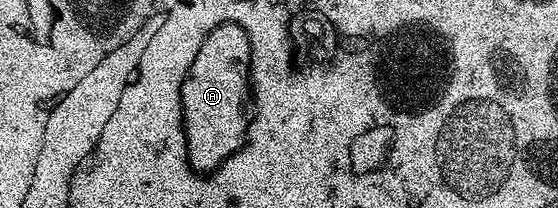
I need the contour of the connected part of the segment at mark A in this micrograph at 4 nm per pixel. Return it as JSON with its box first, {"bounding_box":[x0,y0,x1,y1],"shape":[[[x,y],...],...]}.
{"bounding_box":[182,62,250,172],"shape":[[[194,62],[182,84],[182,116],[188,162],[197,172],[211,172],[220,167],[216,154],[224,142],[224,118],[236,118],[236,102],[250,94],[250,70],[220,70],[220,62]]]}

